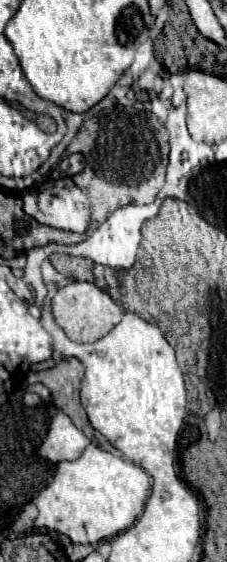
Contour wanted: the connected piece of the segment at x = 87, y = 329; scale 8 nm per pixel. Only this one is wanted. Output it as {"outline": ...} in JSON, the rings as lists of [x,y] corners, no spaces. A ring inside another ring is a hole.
{"outline":[[[71,280],[67,286],[57,290],[57,294],[51,300],[51,312],[55,316],[55,322],[63,328],[63,332],[73,342],[93,342],[93,340],[99,340],[113,326],[117,326],[121,316],[125,314],[125,310],[121,306],[117,306],[105,290],[97,288],[91,282],[77,282],[77,280]]]}

